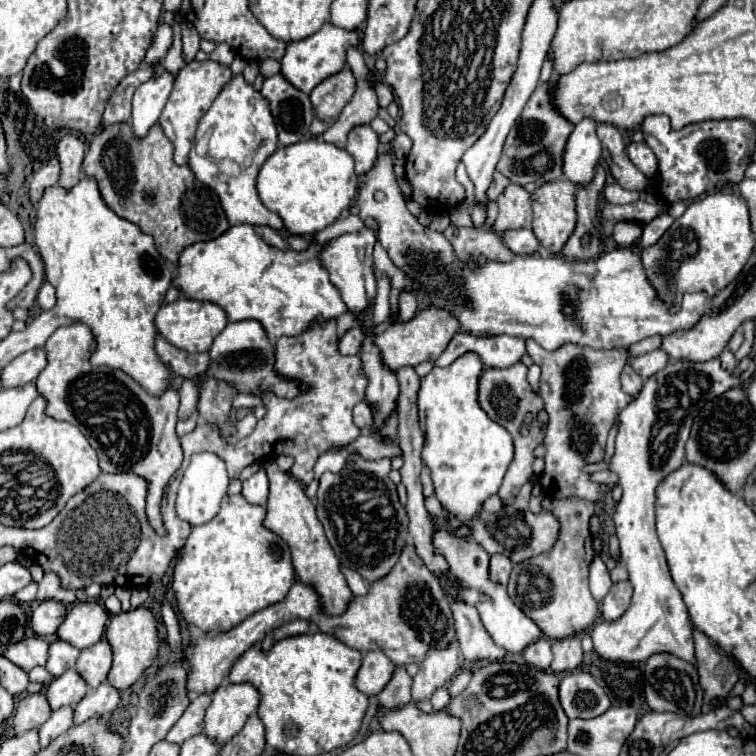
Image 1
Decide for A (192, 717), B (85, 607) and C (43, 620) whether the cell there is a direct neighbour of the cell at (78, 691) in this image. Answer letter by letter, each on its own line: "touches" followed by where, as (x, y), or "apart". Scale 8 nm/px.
A: apart
B: apart
C: apart

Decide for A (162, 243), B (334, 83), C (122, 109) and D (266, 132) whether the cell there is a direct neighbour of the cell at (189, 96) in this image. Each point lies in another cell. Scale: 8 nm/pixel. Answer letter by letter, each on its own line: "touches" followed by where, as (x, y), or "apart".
A: touches (172, 146)
B: apart
C: apart
D: touches (203, 115)

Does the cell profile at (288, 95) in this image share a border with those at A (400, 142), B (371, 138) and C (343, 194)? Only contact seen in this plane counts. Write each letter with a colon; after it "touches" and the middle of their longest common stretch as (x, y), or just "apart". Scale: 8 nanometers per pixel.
A: apart
B: apart
C: touches (294, 142)

